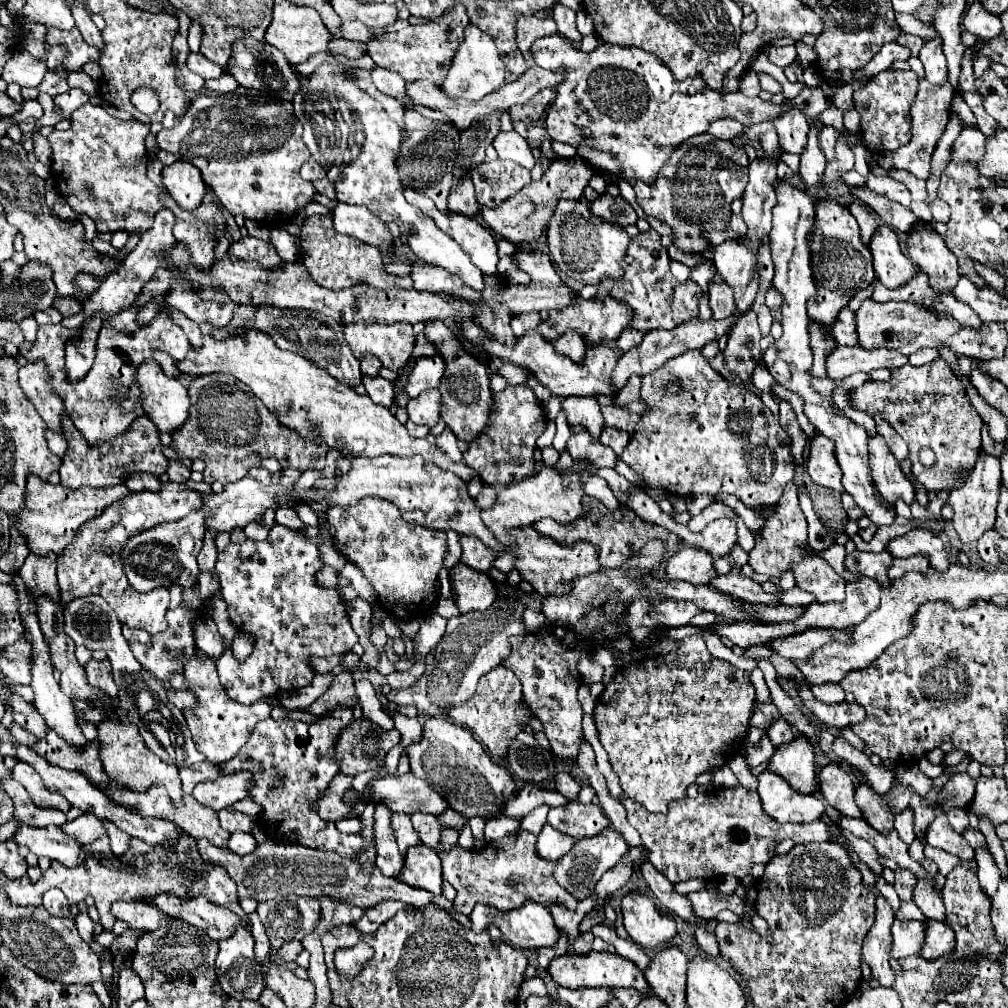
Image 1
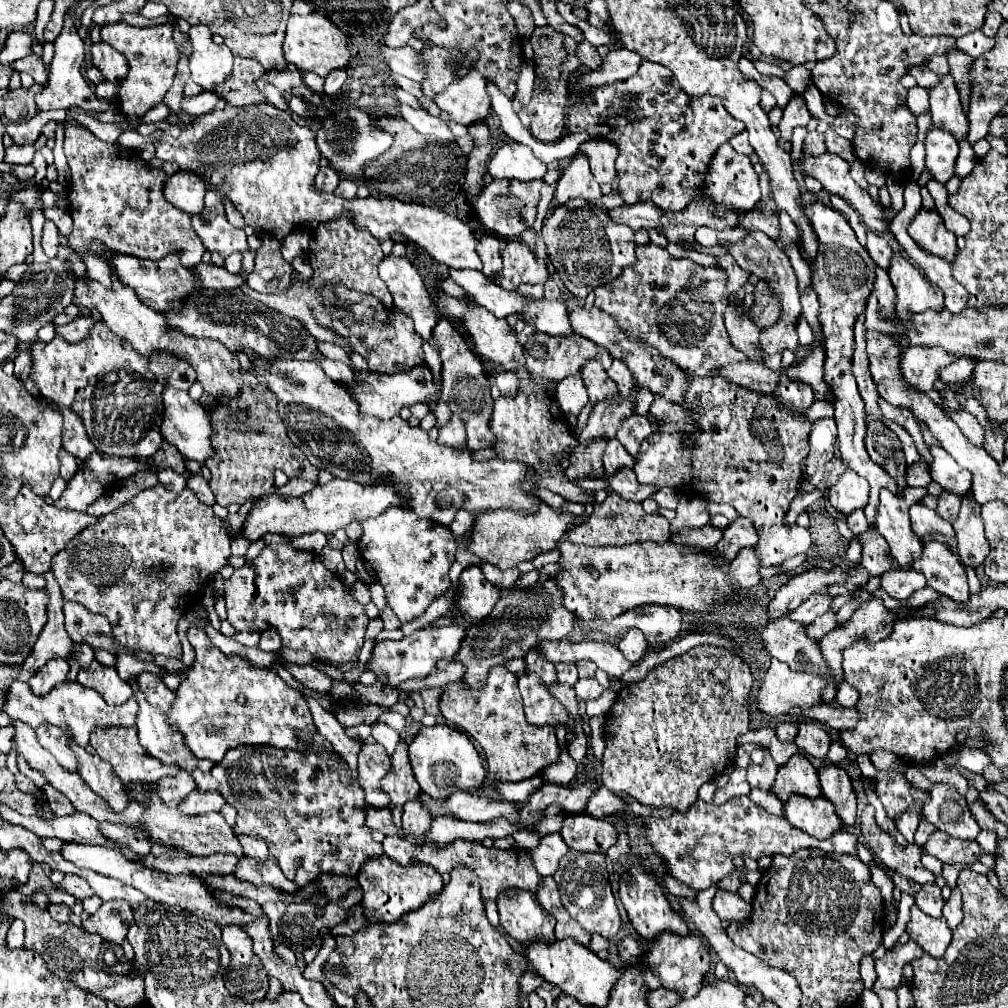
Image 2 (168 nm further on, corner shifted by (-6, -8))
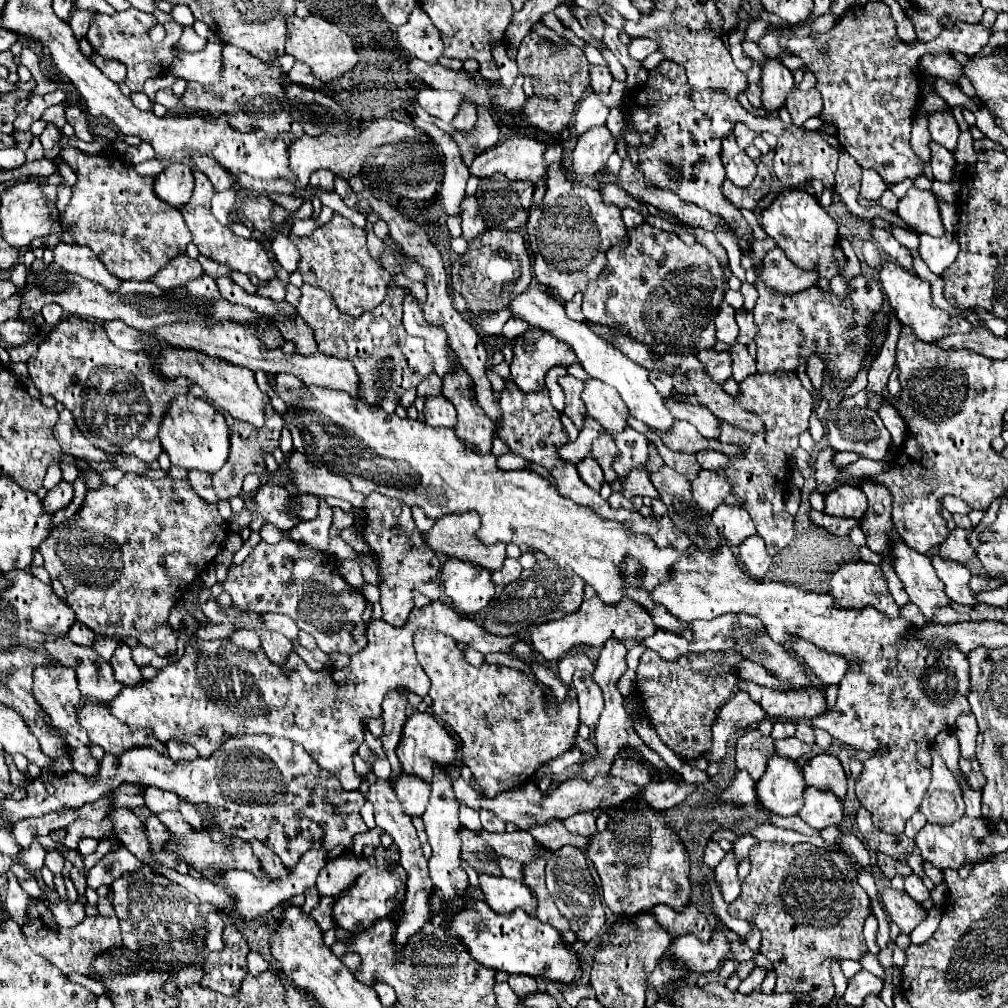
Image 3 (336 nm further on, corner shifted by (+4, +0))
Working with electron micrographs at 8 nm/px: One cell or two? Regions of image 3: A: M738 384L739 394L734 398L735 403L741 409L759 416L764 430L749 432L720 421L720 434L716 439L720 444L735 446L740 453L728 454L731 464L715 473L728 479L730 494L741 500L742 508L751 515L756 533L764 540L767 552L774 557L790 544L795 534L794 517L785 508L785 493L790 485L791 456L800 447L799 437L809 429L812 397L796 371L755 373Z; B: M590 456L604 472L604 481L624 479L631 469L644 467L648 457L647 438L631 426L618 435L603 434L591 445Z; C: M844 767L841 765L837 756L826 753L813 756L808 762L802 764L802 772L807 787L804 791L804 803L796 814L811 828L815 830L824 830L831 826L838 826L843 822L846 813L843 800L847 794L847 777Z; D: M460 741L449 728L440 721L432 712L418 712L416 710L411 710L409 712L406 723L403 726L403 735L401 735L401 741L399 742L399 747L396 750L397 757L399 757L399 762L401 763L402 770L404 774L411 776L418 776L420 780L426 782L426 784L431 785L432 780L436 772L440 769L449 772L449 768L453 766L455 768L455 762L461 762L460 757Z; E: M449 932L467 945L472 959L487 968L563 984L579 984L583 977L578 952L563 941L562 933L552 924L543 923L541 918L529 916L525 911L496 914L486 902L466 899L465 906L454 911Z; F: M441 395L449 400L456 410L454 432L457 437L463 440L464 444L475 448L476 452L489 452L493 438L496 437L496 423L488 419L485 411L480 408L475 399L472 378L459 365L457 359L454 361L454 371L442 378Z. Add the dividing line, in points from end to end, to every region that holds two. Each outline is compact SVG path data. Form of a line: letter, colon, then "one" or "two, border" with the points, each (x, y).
A: one
B: two, border (614, 435), (613, 441), (618, 451), (611, 467), (618, 478)
C: two, border (807, 786), (811, 785), (819, 789), (832, 791), (842, 800)
D: one
E: one
F: one

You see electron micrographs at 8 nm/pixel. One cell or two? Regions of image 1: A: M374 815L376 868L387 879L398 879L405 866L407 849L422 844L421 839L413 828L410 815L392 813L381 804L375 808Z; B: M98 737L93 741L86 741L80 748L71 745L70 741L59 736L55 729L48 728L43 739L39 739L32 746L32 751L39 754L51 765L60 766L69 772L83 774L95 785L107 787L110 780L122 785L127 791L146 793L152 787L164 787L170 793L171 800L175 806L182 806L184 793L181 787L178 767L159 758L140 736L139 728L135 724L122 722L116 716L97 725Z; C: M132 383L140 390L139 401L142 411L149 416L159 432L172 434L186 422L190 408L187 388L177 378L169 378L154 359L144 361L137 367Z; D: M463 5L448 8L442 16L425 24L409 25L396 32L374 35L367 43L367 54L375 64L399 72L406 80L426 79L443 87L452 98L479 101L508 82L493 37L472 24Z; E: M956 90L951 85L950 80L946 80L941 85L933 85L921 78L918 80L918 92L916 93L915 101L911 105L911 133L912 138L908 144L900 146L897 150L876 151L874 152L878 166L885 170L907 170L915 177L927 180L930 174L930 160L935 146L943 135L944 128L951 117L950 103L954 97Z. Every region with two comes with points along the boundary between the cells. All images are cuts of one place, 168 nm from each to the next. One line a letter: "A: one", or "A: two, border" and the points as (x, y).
A: two, border (392, 813), (389, 819), (391, 834), (398, 850), (403, 855)
B: two, border (97, 737), (100, 745), (99, 752), (102, 767), (110, 779)
C: one
D: two, border (468, 21), (463, 29), (463, 39), (451, 56), (442, 85)
E: one

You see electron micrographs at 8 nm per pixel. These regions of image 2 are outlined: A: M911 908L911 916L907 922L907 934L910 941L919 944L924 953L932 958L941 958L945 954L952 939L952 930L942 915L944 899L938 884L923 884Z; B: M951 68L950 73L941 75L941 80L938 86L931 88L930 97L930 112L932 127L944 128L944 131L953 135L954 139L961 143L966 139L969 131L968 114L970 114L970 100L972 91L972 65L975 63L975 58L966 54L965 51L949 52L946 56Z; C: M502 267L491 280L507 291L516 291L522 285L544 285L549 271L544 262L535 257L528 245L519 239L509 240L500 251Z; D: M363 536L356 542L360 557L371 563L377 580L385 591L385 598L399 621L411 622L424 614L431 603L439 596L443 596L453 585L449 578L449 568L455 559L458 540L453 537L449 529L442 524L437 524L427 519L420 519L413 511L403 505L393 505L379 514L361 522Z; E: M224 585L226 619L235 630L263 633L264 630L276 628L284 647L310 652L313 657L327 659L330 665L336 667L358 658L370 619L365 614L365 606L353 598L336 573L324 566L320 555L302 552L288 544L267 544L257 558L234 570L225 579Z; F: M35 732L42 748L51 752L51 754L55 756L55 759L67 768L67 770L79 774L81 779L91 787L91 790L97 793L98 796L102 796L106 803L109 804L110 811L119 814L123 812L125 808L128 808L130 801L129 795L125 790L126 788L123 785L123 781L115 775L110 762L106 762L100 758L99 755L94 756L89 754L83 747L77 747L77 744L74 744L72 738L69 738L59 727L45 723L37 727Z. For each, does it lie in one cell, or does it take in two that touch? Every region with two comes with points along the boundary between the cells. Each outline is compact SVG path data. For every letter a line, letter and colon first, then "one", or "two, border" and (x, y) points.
A: two, border (916, 904), (929, 915), (934, 917), (941, 915)
B: two, border (951, 73), (962, 108), (967, 114)
C: one
D: one
E: one
F: two, border (69, 738), (67, 740), (68, 744), (77, 759), (76, 772)

